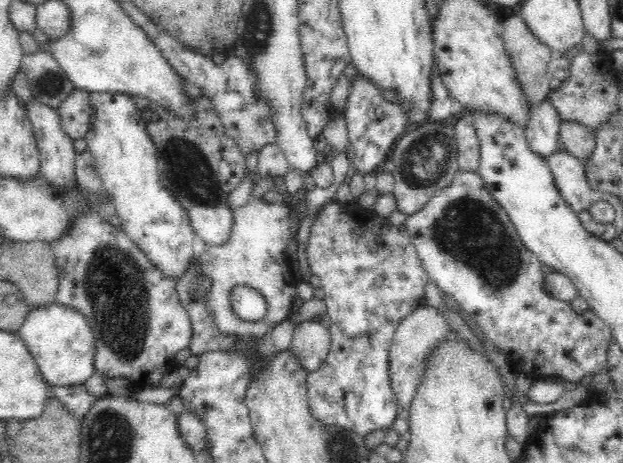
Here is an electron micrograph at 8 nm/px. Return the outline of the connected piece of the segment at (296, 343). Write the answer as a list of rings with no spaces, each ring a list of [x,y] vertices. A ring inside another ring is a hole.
[[[312,319],[296,324],[289,350],[308,372],[312,372],[325,363],[331,342],[330,331]]]

